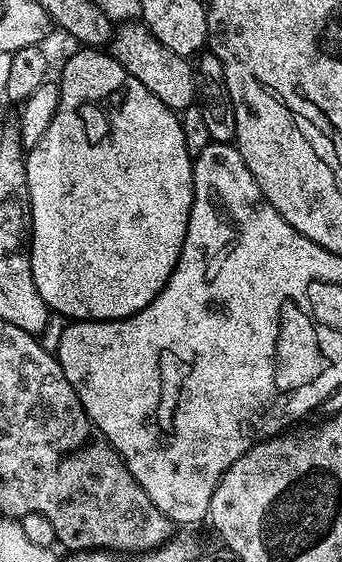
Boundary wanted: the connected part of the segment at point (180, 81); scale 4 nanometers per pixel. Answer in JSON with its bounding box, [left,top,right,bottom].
[109,23,196,111]

